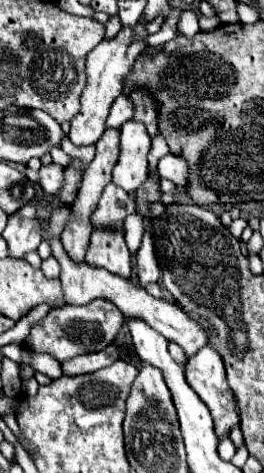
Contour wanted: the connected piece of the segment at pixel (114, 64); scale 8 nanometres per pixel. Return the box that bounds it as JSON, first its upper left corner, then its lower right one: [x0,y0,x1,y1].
[67,21,147,145]

